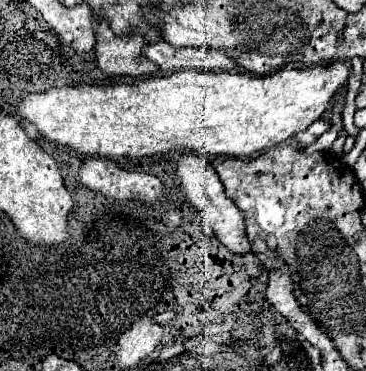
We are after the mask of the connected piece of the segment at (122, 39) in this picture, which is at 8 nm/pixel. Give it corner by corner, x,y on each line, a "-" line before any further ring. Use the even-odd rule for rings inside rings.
106,20
96,24
96,62
98,68
110,76
148,76
158,70
158,66
142,54
146,44
144,36
114,36

